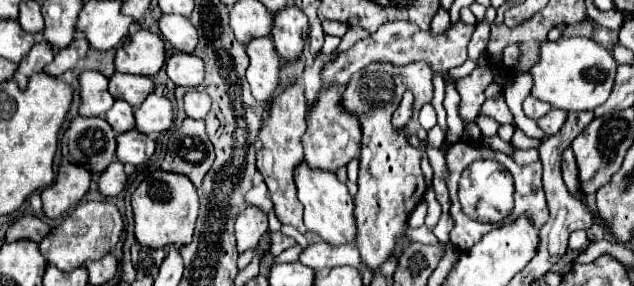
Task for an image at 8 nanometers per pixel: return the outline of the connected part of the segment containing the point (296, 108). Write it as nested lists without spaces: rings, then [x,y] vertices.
[[[293,83],[291,87],[287,87],[281,95],[277,95],[273,99],[269,121],[265,121],[263,129],[259,131],[263,151],[257,153],[257,169],[265,177],[265,185],[271,193],[271,201],[273,201],[277,219],[281,223],[293,225],[301,233],[307,233],[307,229],[303,225],[303,205],[297,199],[297,187],[295,187],[295,181],[293,181],[293,171],[305,161],[303,145],[301,145],[301,137],[303,137],[303,131],[307,127],[305,113],[307,113],[307,109],[305,109],[303,87],[299,83]]]

